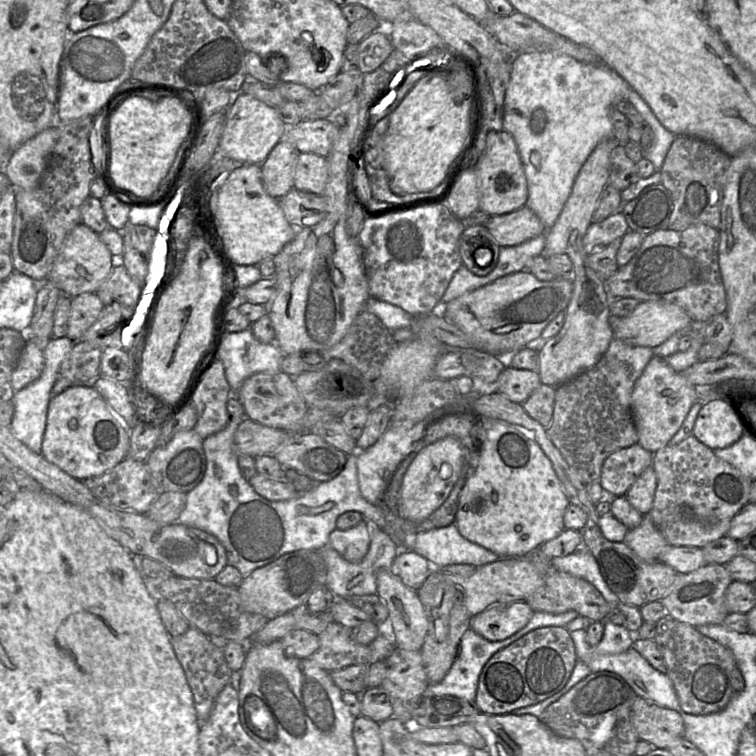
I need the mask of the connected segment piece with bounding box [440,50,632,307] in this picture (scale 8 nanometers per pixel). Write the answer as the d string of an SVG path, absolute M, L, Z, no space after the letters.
M524 50L512 54L502 129L515 140L527 180L526 206L542 221L544 232L519 245L500 247L498 262L486 276L476 276L462 264L454 273L440 307L498 278L525 270L531 259L542 254L546 236L569 198L582 165L601 141L614 137L611 109L619 101L627 99L632 89L604 63L584 63L552 51Z

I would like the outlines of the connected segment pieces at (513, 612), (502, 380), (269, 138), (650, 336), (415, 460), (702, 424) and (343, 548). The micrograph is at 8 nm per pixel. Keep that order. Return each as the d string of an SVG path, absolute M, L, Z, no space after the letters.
M526 601L493 605L471 617L470 629L489 641L502 641L525 627L533 614Z
M507 367L498 376L494 389L512 402L522 404L541 384L537 371Z
M239 92L226 108L226 124L218 145L218 155L225 155L242 164L261 165L275 145L285 137L287 129L275 108L248 93Z
M664 301L640 302L630 315L623 318L610 315L615 338L632 346L649 348L664 343L692 322L681 307Z
M446 437L435 440L423 449L418 449L405 467L400 490L399 515L413 523L419 523L429 518L448 498L458 481L464 465L464 446L458 438Z
M718 397L703 405L693 428L693 436L712 450L733 445L743 434L731 402Z
M366 520L347 530L333 530L328 545L348 562L361 562L366 556L370 545Z

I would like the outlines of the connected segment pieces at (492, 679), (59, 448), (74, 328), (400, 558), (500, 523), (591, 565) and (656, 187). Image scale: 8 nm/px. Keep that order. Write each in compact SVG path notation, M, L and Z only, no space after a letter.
M565 627L537 628L489 659L479 677L475 705L481 713L499 715L537 704L566 685L576 663L575 645Z
M73 385L51 398L41 454L67 474L83 481L115 467L127 456L130 430L93 386Z
M86 292L72 297L67 337L73 341L81 340L88 328L96 322L104 307L96 292Z
M401 550L389 570L408 588L417 592L429 575L429 563L411 550Z
M473 412L471 415L468 414L468 424L465 424L465 428L470 425L475 425L474 437L478 444L479 462L477 469L468 479L460 494L455 524L459 533L465 539L495 553L500 558L525 558L525 556L528 555L531 551L539 548L542 544L548 542L549 540L554 539L565 530L564 514L570 502L562 489L561 483L555 473L551 461L544 454L543 450L537 444L537 442L527 432L503 421L479 417L475 412Z
M584 546L567 556L552 558L552 563L558 571L591 583L602 594L611 609L617 610L619 598L610 590L600 572L596 559Z
M661 182L647 186L635 199L621 207L629 230L643 235L667 228L672 210L671 194Z

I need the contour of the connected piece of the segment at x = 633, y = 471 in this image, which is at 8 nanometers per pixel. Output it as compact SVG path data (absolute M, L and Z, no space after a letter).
M639 443L613 452L602 466L602 488L614 497L625 496L638 477L652 465L653 456Z

